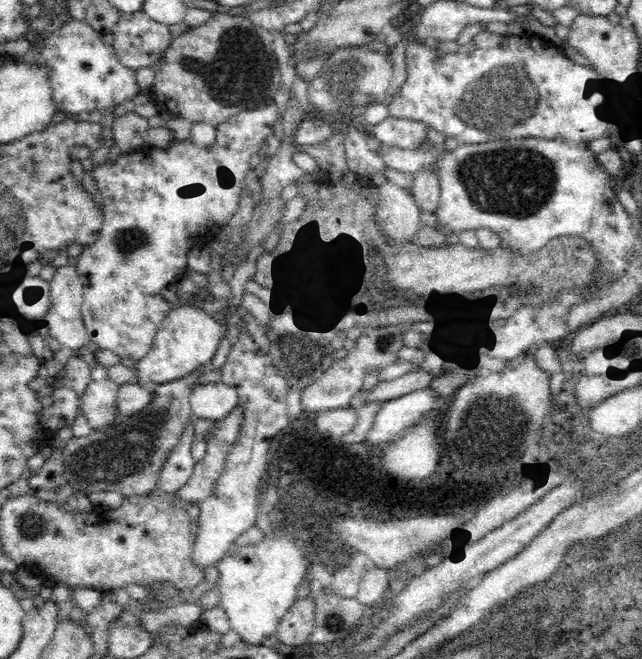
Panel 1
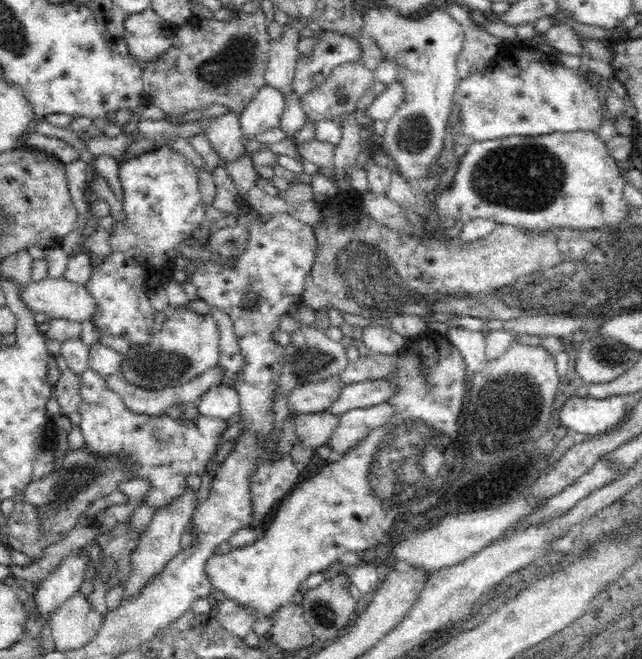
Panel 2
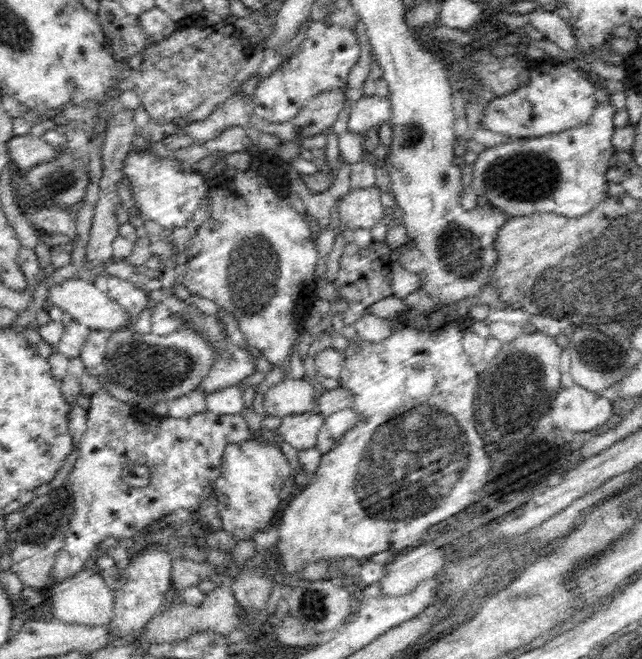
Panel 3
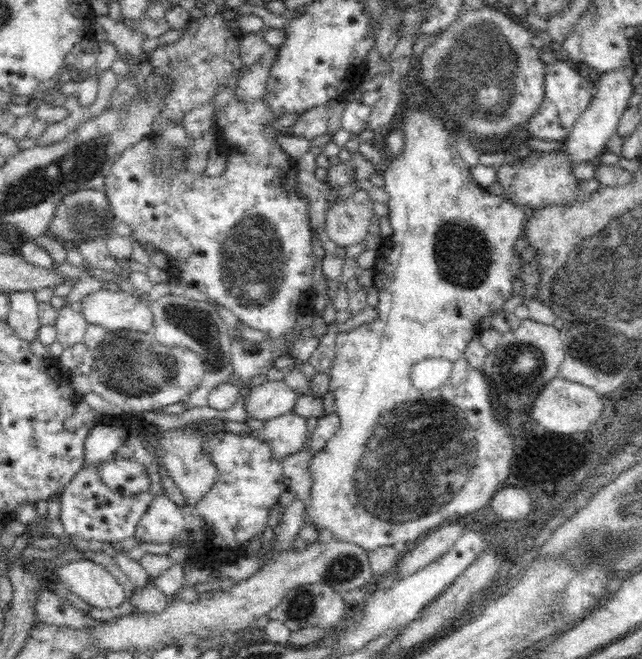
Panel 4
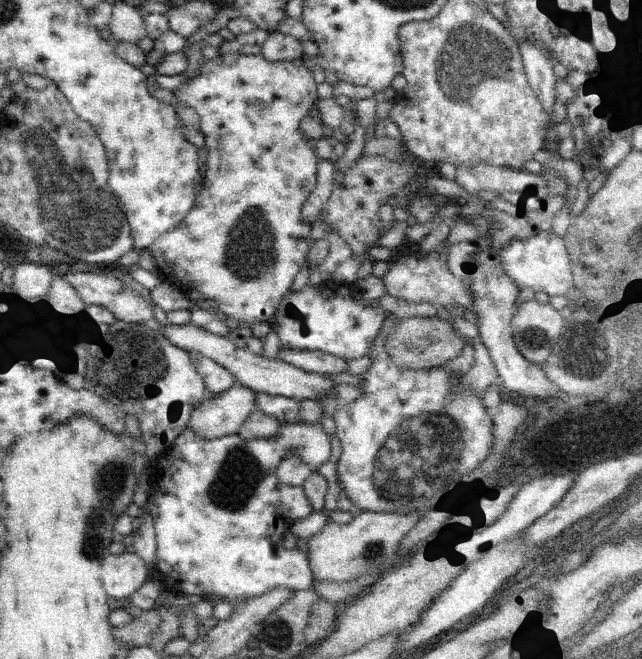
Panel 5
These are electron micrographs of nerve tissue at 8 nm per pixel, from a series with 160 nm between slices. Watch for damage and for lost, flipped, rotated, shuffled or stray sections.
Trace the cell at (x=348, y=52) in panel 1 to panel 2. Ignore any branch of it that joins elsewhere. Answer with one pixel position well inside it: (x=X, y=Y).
(x=339, y=94)

